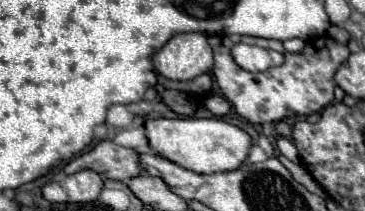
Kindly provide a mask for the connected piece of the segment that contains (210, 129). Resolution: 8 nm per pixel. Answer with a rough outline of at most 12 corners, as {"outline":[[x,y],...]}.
{"outline":[[222,118],[145,123],[161,157],[195,173],[241,167],[251,137]]}

